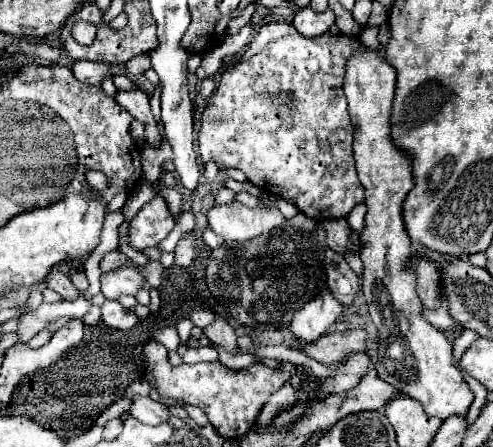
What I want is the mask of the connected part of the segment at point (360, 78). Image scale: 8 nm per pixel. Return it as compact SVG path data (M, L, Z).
M351 38L351 48L353 56L347 60L343 90L349 100L349 114L355 126L353 152L367 204L365 228L359 236L365 246L361 250L365 266L363 294L381 338L377 374L399 392L421 402L429 416L439 420L465 416L473 402L473 392L453 364L451 342L421 316L423 306L415 294L417 276L415 266L411 264L413 246L405 232L401 214L401 204L413 188L411 160L409 156L403 156L403 150L399 150L389 138L389 116L397 72L385 58L379 56L377 50L363 46L361 40Z

